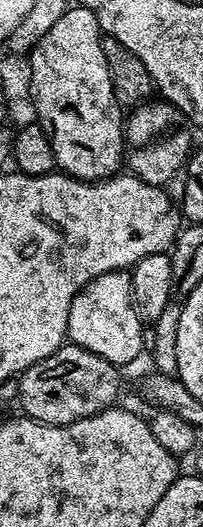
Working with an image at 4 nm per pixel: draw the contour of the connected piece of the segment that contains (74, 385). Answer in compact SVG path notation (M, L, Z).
M68 342L20 373L18 396L20 406L27 419L46 425L68 425L82 418L93 416L117 403L120 390L119 367L86 350Z

